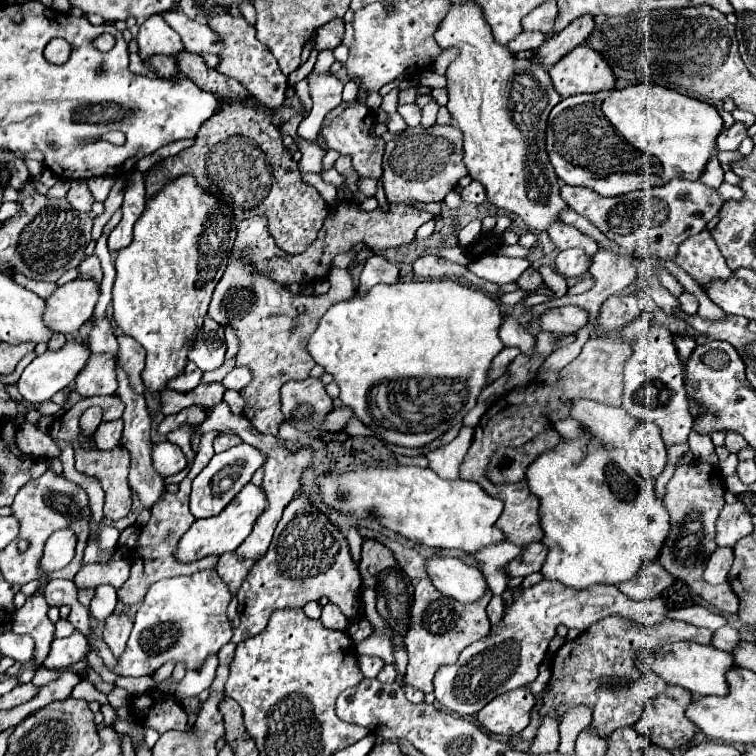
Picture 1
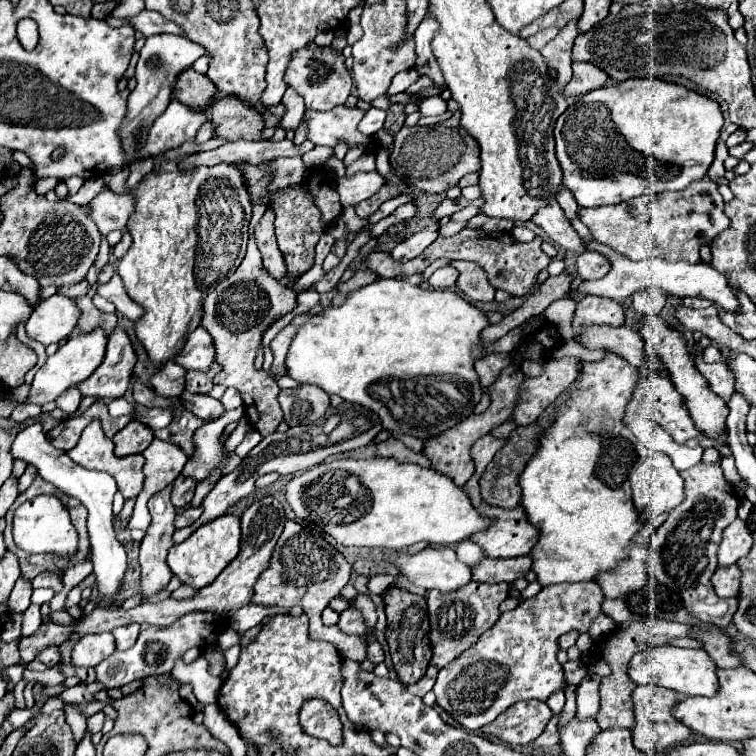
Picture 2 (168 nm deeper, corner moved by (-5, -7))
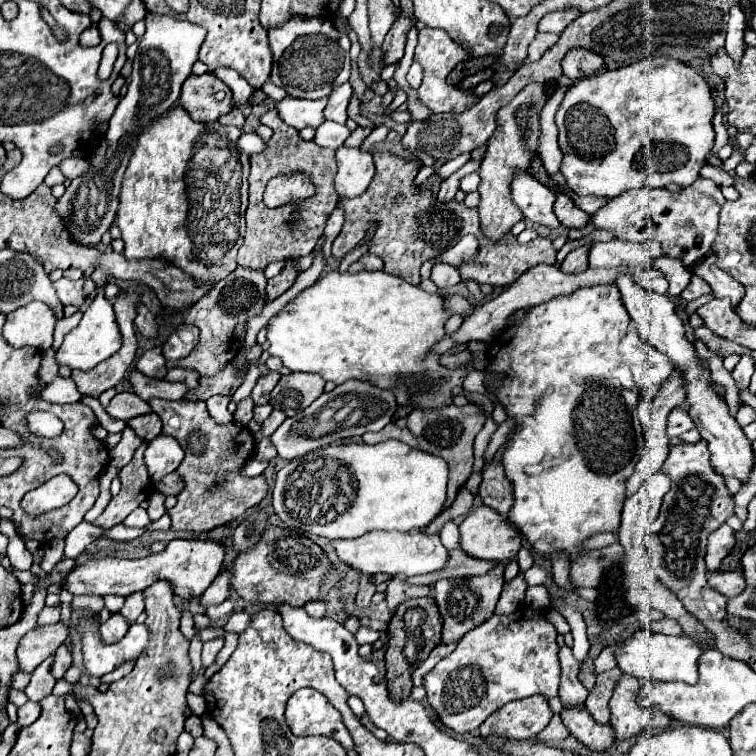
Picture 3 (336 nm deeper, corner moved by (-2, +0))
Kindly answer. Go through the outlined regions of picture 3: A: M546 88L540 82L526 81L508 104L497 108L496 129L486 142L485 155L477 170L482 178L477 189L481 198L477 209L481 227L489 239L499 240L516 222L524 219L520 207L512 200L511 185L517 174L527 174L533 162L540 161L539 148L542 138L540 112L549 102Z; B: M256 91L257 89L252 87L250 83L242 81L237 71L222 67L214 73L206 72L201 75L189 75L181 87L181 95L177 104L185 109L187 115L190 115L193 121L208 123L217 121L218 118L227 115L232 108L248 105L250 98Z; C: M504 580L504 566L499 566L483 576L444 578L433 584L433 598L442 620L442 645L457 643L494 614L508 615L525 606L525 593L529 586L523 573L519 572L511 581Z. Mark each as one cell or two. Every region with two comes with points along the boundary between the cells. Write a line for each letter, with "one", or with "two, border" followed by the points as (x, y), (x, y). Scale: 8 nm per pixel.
A: one
B: two, border (213, 74), (228, 88), (231, 93), (233, 107)
C: two, border (505, 582), (495, 604), (495, 613)

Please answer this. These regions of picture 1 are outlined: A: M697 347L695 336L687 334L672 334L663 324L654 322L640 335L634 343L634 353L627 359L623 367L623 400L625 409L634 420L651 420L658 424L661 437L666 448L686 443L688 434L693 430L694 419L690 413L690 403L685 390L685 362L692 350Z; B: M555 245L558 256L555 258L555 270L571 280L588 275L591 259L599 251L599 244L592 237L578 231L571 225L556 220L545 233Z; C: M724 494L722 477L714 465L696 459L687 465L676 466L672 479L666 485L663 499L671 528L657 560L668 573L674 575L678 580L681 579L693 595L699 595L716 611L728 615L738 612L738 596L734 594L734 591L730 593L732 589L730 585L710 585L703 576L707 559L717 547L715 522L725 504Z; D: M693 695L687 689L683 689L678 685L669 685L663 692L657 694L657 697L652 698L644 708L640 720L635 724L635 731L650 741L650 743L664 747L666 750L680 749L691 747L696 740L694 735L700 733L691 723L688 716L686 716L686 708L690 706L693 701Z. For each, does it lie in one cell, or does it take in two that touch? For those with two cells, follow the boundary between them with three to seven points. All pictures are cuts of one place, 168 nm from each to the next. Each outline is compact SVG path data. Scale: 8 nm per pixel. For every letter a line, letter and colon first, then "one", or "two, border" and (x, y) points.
A: two, border (674, 335), (672, 337), (673, 345), (684, 362)
B: two, border (558, 251), (568, 247), (578, 247), (590, 260)
C: one
D: one

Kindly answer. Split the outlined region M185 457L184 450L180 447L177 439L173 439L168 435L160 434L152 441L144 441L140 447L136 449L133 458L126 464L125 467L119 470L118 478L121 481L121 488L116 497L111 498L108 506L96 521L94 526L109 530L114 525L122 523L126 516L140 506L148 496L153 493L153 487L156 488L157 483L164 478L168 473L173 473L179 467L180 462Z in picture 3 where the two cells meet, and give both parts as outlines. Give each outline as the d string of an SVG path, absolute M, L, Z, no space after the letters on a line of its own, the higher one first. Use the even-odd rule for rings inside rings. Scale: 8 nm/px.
M160 434L147 442L143 459L153 487L156 488L157 483L168 473L176 471L184 457L184 450L173 437Z
M147 441L140 444L133 458L125 467L119 470L118 478L121 488L116 497L111 498L108 506L96 521L94 526L109 530L114 525L122 523L126 516L140 506L153 493L153 483L148 476L143 459Z

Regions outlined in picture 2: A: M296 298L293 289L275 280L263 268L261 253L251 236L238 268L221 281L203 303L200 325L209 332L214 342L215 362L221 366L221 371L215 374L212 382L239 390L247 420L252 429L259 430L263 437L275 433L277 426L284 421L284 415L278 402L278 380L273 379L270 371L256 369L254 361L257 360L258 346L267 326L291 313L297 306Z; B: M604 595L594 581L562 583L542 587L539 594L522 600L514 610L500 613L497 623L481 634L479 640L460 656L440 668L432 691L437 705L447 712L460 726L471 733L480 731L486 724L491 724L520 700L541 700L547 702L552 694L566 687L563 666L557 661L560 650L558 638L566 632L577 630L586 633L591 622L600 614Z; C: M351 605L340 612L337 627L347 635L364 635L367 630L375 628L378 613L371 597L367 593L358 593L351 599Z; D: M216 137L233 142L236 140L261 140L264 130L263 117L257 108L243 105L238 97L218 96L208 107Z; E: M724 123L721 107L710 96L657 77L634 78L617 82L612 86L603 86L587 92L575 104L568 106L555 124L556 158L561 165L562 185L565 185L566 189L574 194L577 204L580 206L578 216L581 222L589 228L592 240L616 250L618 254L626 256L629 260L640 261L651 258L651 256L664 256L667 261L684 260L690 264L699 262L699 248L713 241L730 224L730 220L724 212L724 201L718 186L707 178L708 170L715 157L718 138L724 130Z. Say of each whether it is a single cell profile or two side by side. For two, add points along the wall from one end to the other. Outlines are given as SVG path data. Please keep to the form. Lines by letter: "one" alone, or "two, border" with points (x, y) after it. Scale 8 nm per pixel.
A: one
B: one
C: two, border (350, 607), (355, 607), (362, 614), (364, 623), (369, 629)
D: one
E: two, border (706, 178), (691, 181), (680, 190), (638, 195), (618, 203), (580, 207)

